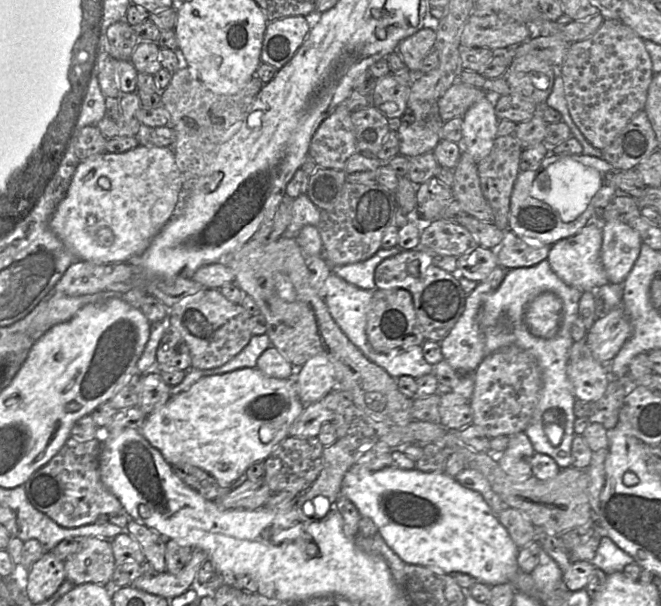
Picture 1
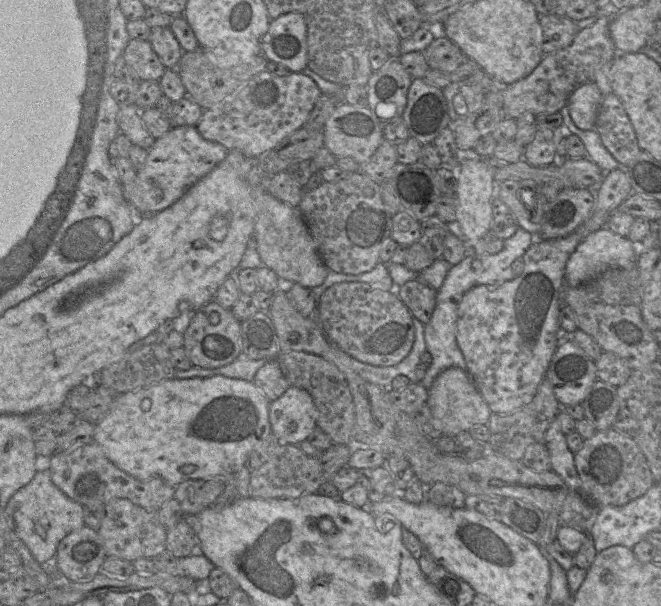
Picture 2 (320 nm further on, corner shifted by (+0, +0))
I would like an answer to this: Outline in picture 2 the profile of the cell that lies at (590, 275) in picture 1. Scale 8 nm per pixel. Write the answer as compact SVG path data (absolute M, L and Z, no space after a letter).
M607 227L589 234L569 257L565 268L565 284L576 287L595 279L610 268L630 269L637 265L637 249L628 237L620 236Z

